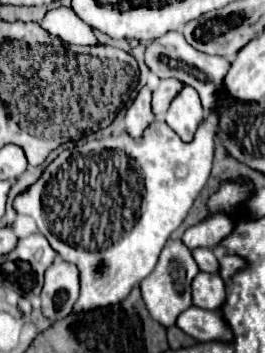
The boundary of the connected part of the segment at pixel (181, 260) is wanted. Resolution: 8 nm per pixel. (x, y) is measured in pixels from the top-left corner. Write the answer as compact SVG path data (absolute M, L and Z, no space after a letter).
M169 240L159 256L155 270L141 282L141 294L151 316L159 324L165 324L165 328L173 326L175 318L191 306L191 280L197 276L197 272L199 268L191 256L191 250L181 240Z

